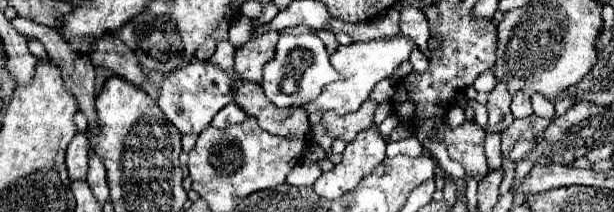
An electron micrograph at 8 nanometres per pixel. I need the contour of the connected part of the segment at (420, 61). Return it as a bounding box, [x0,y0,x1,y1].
[409,50,429,72]

